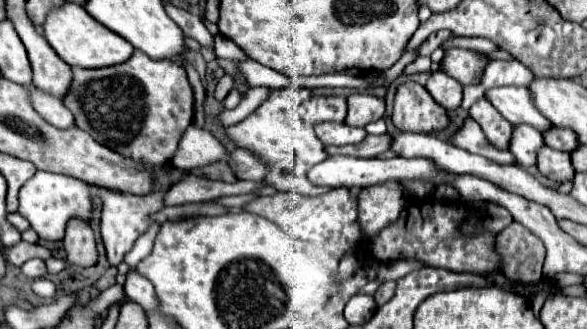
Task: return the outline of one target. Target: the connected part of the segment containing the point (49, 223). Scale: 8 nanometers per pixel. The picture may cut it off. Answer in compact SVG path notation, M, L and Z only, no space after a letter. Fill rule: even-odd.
M39 170L21 186L19 192L19 214L29 220L31 228L39 234L41 240L63 240L67 222L75 216L91 220L91 208L91 194L87 186L77 178L63 174Z

